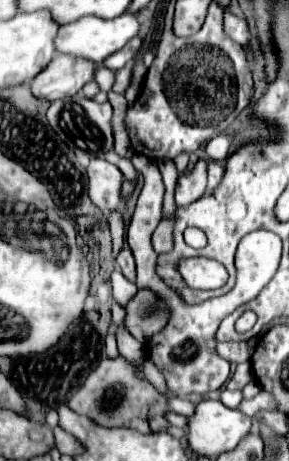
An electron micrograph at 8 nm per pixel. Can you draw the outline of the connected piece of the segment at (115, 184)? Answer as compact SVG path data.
M94 157L88 165L88 179L90 179L90 199L102 211L116 209L122 203L120 185L124 175L112 163L102 157Z

